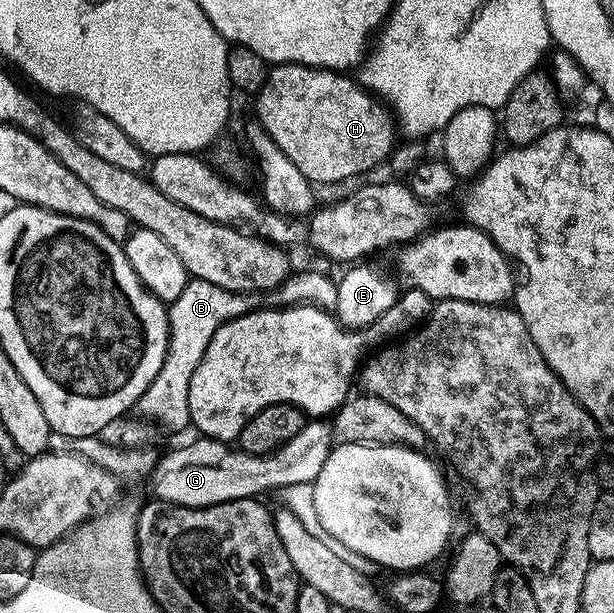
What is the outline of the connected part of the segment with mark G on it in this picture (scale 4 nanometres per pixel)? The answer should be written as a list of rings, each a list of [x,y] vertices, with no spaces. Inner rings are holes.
[[[325,419],[306,420],[298,433],[277,446],[272,453],[247,453],[240,447],[211,437],[198,436],[196,440],[158,459],[149,477],[152,496],[156,500],[183,507],[207,507],[231,499],[257,497],[268,489],[280,491],[291,483],[311,483],[323,469],[333,441],[330,422]]]

